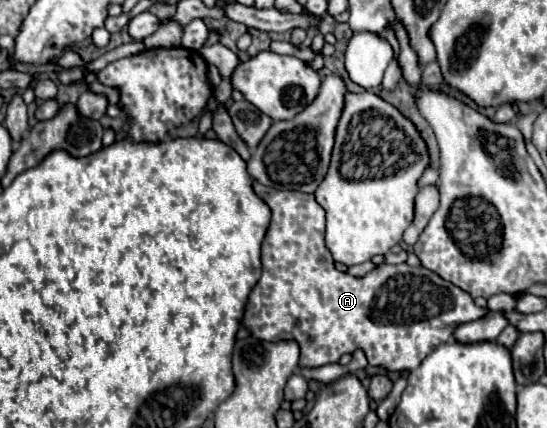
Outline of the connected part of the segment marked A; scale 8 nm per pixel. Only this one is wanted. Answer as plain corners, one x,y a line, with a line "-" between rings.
258,181
252,183
252,189
270,207
272,221
262,241
262,277
250,291
242,325
256,339
272,343
284,339
296,341
300,345
300,367
338,363
342,355
362,349
368,357
368,363
374,367
396,373
414,371
424,361
424,355
436,347
436,343
446,343
452,337
460,323
470,323
472,319
480,319
480,315
484,315
486,307
474,305
474,299
468,293
444,281
426,267
384,263
364,277
350,277
348,273
338,271
330,251
324,245
324,209
320,203
316,203
312,193
280,191
274,187
264,187

